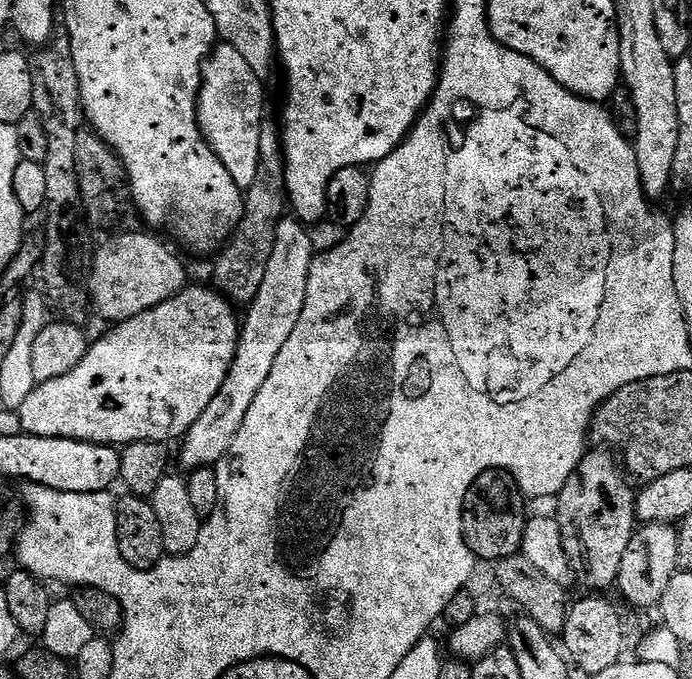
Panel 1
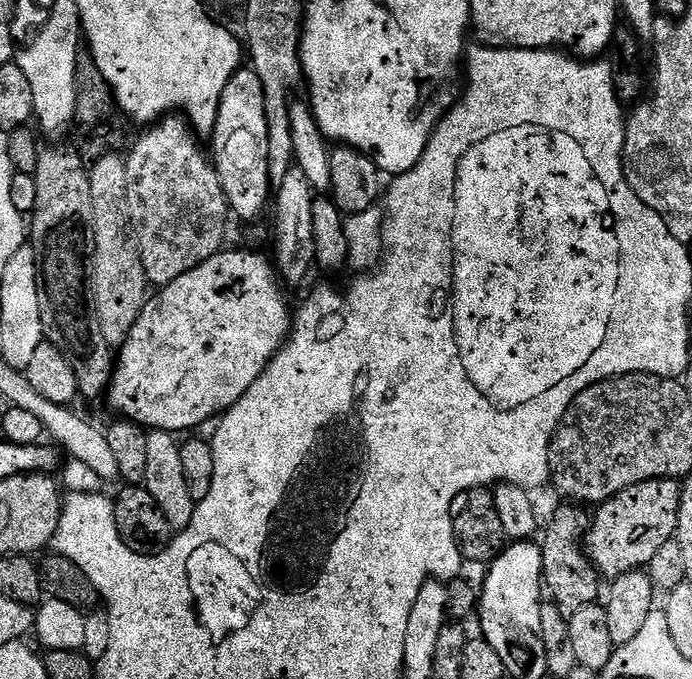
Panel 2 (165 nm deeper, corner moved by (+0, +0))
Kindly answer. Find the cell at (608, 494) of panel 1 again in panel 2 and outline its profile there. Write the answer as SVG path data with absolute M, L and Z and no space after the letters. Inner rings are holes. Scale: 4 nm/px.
M572 502L565 503L563 506L565 508L560 508L553 514L552 521L544 532L544 540L542 539L544 553L542 584L547 591L548 588L552 591L551 603L556 604L564 616L570 617L578 614L582 606L590 606L601 599L602 577L587 555L576 556L576 547L579 544L581 547L585 543L588 534L589 513L584 513L583 507Z

